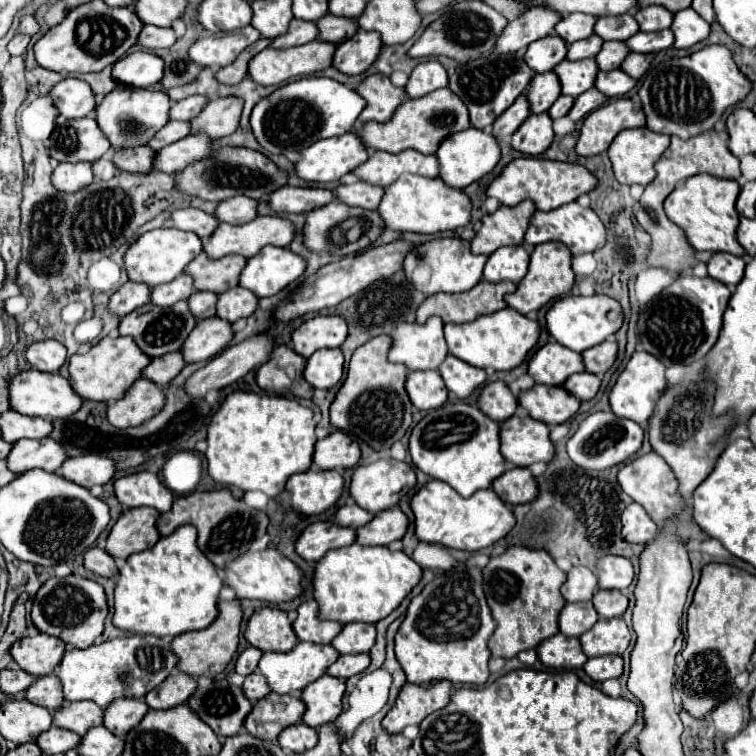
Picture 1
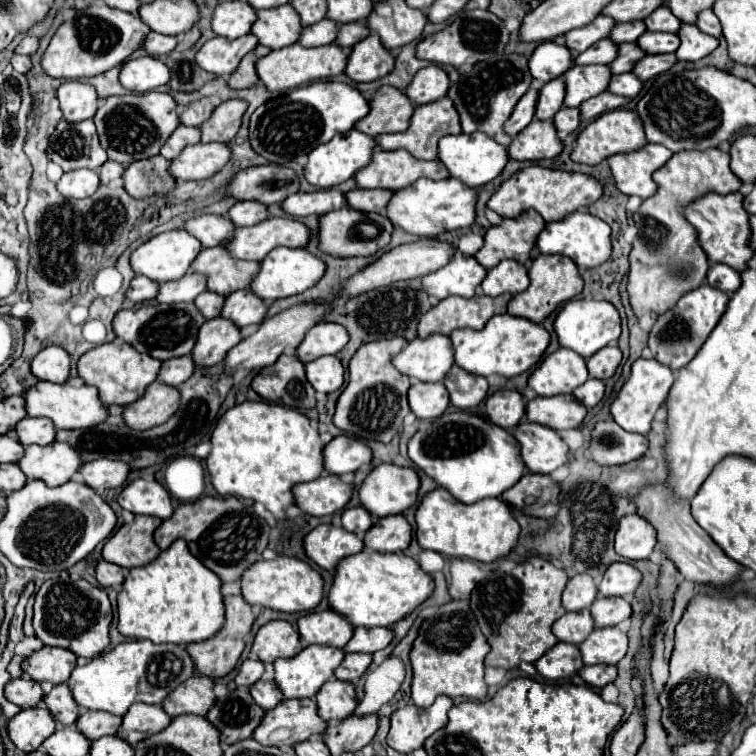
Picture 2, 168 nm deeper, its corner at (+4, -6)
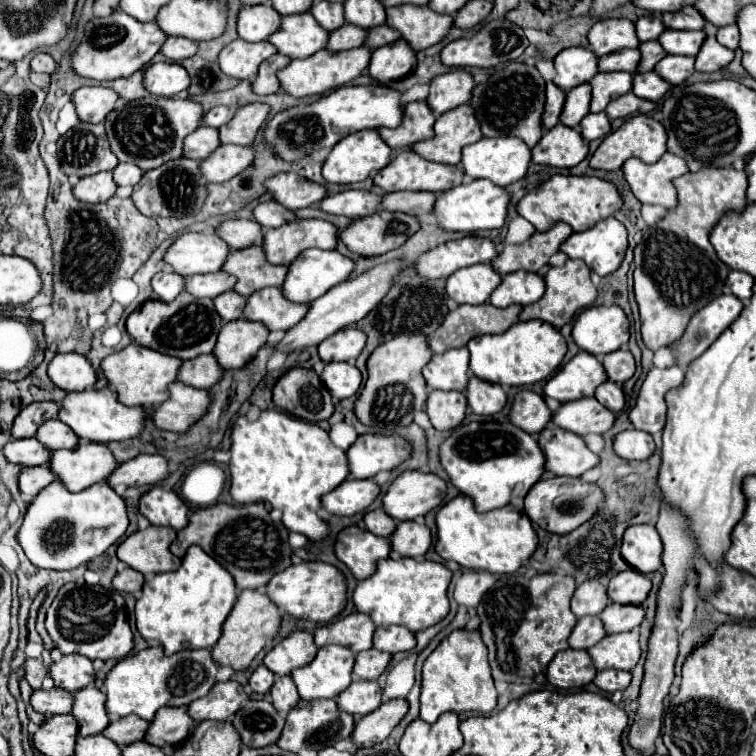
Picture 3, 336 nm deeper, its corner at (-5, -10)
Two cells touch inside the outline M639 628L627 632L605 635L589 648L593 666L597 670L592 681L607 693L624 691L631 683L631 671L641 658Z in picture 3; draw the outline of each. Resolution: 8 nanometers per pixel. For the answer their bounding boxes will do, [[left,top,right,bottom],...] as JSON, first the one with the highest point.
[[588,628,642,670],[592,669,631,693]]

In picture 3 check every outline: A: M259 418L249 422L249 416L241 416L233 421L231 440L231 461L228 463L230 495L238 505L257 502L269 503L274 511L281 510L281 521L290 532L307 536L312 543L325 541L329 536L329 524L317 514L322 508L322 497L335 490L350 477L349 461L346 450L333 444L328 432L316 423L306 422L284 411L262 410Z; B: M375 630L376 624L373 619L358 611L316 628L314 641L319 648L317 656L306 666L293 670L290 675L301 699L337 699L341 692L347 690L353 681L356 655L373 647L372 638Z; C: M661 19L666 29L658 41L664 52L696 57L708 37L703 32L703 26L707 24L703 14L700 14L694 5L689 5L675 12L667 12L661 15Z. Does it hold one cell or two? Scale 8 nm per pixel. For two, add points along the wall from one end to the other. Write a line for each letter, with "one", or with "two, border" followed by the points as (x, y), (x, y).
A: one
B: two, border (319, 648), (322, 645), (328, 644), (343, 645), (348, 647), (355, 655)
C: two, border (666, 29), (684, 30), (702, 30)

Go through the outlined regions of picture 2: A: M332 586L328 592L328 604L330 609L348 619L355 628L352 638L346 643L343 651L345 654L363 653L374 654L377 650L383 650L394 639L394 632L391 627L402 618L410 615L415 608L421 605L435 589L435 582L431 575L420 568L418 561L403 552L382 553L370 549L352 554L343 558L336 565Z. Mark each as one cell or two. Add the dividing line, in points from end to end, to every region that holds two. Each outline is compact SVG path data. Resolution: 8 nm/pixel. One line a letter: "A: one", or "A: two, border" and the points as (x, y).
A: two, border (390, 627), (359, 626), (355, 629)

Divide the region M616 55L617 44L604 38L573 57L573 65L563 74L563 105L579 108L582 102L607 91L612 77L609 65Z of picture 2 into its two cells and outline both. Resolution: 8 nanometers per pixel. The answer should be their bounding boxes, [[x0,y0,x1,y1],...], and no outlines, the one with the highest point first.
[[573,38,617,65],[563,65,611,108]]

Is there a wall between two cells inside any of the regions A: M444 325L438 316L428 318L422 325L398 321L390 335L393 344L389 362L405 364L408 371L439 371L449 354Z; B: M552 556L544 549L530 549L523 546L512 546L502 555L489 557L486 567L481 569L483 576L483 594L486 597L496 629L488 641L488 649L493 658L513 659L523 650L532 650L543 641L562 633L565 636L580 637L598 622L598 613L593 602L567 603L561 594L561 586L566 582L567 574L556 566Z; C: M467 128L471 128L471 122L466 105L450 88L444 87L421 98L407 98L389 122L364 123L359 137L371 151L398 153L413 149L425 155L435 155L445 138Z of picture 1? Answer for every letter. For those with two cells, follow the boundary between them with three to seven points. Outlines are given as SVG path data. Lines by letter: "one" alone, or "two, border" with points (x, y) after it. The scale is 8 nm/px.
A: one
B: two, border (567, 603), (560, 610), (557, 618), (559, 632)
C: one

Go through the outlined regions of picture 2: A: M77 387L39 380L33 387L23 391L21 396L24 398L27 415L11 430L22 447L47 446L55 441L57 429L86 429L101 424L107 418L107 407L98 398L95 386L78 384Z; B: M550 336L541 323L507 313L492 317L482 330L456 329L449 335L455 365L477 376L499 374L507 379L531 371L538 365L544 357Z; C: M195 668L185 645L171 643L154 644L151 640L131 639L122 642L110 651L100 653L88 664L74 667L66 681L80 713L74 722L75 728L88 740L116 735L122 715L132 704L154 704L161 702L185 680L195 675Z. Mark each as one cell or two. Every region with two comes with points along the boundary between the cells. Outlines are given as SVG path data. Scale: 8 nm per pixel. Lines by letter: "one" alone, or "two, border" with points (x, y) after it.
A: two, border (27, 416), (46, 417), (57, 428)
B: one
C: two, border (80, 710), (103, 710), (121, 717)

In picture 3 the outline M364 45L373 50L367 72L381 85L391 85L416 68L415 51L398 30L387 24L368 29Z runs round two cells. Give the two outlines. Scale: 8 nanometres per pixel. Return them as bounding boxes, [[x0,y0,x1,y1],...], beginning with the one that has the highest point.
[[364,24,402,50],[367,38,416,85]]

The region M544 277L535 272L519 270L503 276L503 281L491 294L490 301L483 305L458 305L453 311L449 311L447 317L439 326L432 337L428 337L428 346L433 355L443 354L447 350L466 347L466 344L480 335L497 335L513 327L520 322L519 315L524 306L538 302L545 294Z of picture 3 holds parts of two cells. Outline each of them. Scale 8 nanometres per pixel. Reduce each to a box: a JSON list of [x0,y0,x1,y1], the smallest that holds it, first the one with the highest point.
[[490,270,545,308],[428,302,522,355]]

